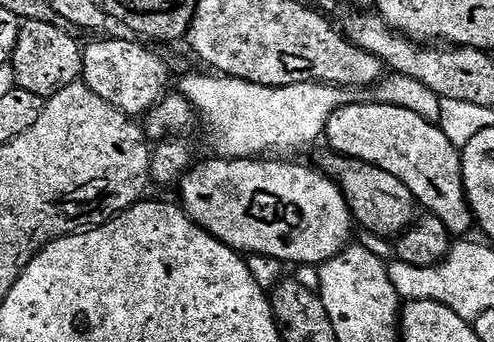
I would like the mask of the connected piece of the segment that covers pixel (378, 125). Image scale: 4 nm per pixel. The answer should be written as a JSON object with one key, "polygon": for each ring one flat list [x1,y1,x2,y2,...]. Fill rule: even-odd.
{"polygon":[[372,100,367,104,341,106,335,110,328,121,326,142,332,145,329,147,335,153,369,162,390,172,390,176,398,176,398,180,410,188,417,203,446,224,449,235,464,236,468,229,473,229,472,210,464,191,461,151,446,140,437,123,428,122,418,116,418,112,381,106]]}

